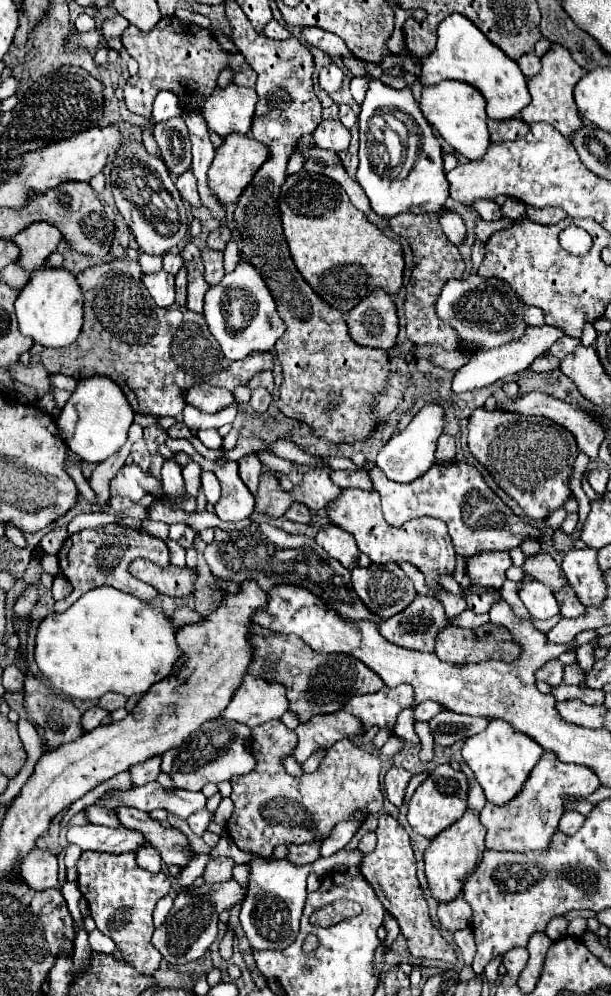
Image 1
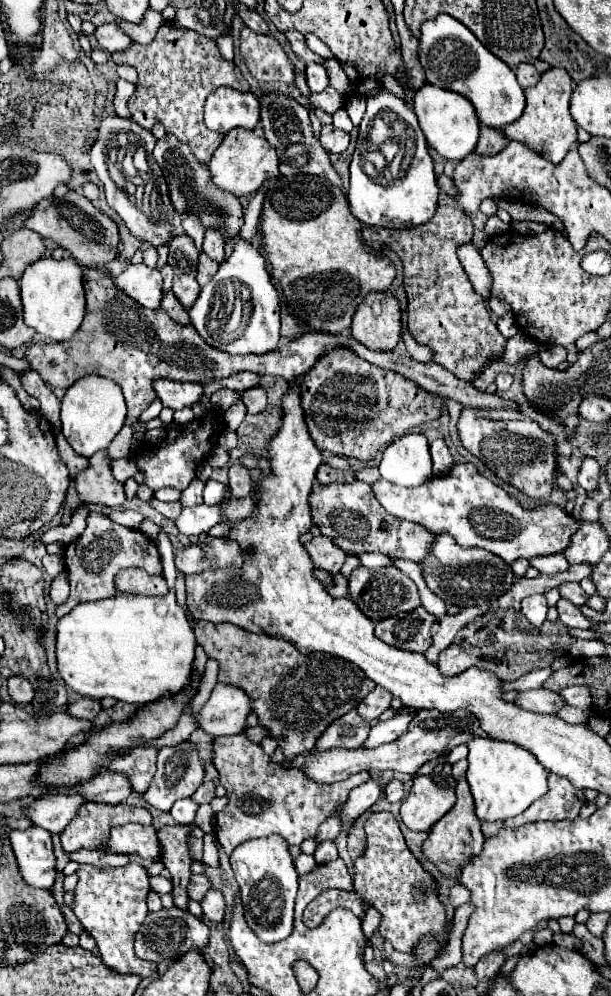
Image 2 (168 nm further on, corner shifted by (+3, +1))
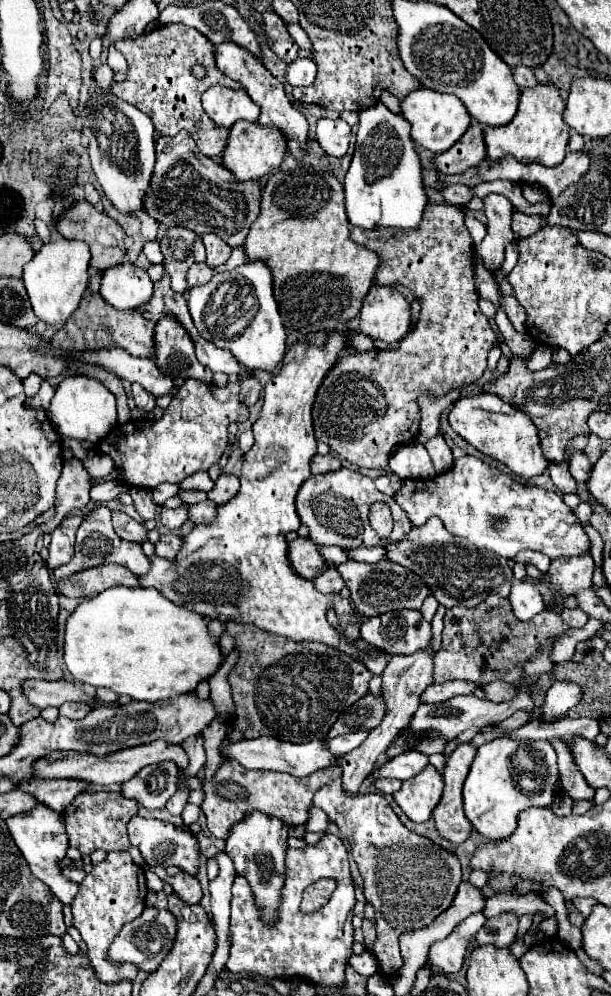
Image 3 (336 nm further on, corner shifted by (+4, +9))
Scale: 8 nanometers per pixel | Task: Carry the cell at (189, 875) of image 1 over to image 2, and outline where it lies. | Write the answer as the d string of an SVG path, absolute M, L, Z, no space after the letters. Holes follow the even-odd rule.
M152 876L150 878L150 888L158 894L170 894L172 892L172 880L164 876Z

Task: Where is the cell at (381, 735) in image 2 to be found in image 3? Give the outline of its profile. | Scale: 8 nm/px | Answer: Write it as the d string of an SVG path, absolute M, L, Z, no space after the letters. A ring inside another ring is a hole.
M355 732L355 734L347 734L347 736L339 736L339 738L327 738L327 750L331 750L337 756L347 754L349 750L353 750L355 746L359 746L363 740L367 738L367 732Z

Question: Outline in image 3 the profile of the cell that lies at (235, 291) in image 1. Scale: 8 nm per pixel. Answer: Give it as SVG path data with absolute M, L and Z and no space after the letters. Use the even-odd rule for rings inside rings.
M247 262L231 272L215 274L209 284L187 290L189 312L201 336L227 348L247 370L275 370L285 356L285 328L271 288L271 272L263 262Z

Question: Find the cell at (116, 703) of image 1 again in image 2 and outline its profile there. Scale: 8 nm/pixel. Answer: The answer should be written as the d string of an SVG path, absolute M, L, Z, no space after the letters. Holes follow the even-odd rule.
M80 698L72 704L68 704L68 712L76 718L88 718L94 720L100 712L102 712L102 704L98 700L90 700L90 698Z

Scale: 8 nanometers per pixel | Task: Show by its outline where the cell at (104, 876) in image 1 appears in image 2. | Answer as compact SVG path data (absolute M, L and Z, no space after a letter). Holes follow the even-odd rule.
M80 864L78 868L78 886L74 890L76 904L74 914L82 922L84 930L94 936L100 958L104 964L122 974L138 974L138 976L154 976L158 966L154 962L144 962L136 958L132 950L132 936L140 930L148 908L146 908L146 894L150 892L150 876L138 864L128 864L122 868L102 868L98 870L92 864Z

